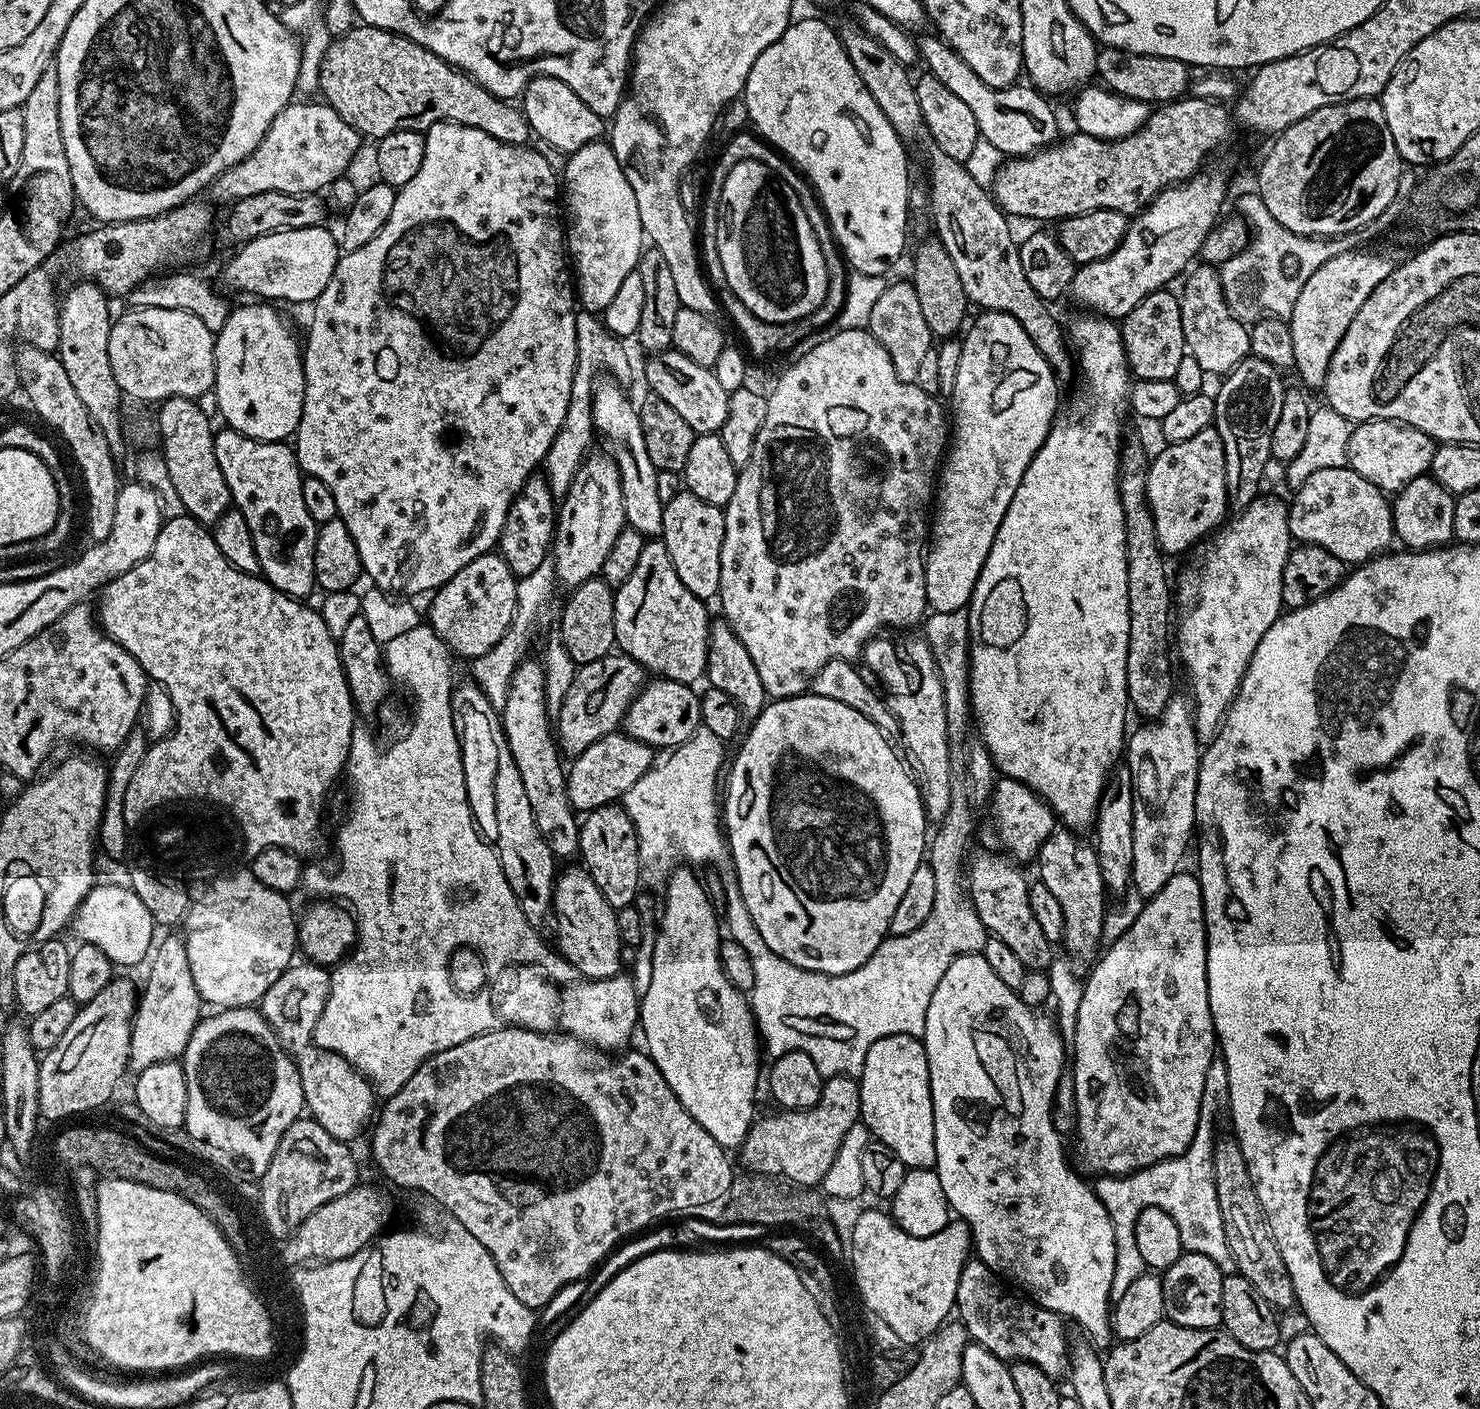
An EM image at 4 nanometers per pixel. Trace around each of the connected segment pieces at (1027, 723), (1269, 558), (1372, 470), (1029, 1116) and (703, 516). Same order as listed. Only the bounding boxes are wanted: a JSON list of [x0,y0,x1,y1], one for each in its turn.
[[968,314,1130,830],[1174,494,1294,746],[1347,420,1437,494],[922,954,1115,1350],[662,491,724,602]]

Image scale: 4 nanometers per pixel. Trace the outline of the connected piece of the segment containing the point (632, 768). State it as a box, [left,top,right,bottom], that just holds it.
[567,731,654,814]

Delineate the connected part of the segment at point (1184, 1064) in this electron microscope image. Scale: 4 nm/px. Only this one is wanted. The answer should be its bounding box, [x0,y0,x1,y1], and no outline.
[1070,870,1218,1177]

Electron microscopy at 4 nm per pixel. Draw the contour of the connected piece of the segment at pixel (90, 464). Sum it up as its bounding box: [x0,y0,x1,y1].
[16,346,122,541]

